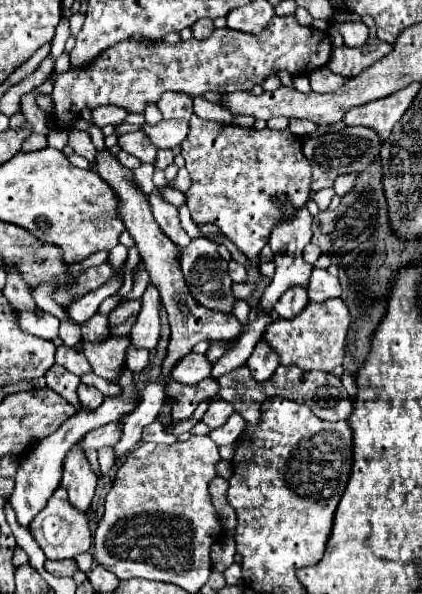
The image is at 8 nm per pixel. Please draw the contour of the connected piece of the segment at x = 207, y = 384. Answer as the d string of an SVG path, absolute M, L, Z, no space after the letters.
M204 379L196 385L180 385L170 381L166 395L172 399L172 419L188 419L198 403L206 399L216 399L220 385L216 379Z

